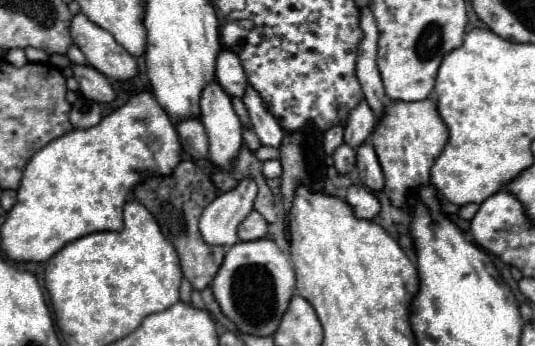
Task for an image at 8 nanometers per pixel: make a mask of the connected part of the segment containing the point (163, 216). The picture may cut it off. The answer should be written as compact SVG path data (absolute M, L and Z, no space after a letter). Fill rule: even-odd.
M184 160L176 166L172 176L160 178L148 178L144 184L136 186L134 198L146 206L146 210L152 212L152 216L158 220L162 234L166 238L172 238L172 244L180 256L182 264L182 274L190 280L190 284L196 290L204 290L212 284L214 276L218 274L226 248L224 246L210 246L202 240L200 230L198 230L198 220L202 210L216 198L216 186L210 182L210 174L202 170L196 162ZM178 186L178 188L176 188Z

